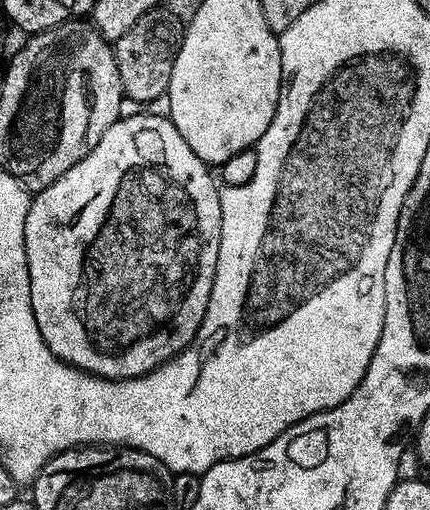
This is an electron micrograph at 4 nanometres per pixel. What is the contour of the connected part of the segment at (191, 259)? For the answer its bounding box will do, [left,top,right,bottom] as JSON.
[25,112,221,378]

